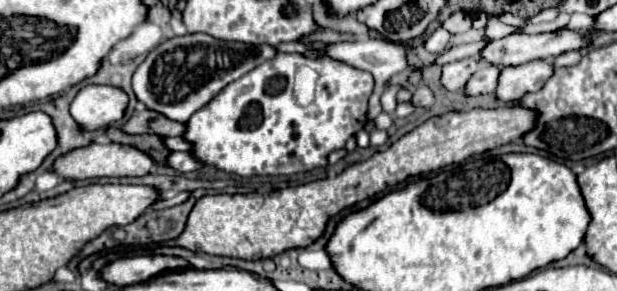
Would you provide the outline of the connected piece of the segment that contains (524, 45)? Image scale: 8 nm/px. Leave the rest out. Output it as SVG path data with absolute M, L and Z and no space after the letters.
M554 31L540 35L508 35L498 41L490 41L480 51L480 61L496 67L506 65L522 65L536 59L548 59L562 55L566 51L582 49L590 41L590 35L574 33L574 31Z

